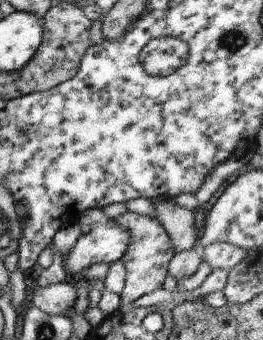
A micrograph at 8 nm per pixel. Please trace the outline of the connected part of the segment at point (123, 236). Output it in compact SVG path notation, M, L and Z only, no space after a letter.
M94 210L94 224L89 232L81 234L62 260L64 270L70 278L82 275L96 262L106 264L118 261L129 243L129 234L112 219L104 217L102 211Z

